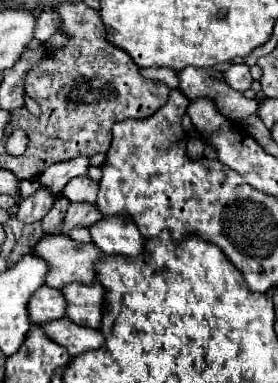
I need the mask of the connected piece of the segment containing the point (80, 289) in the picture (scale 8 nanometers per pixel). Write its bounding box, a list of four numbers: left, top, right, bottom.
[62,282,104,328]

